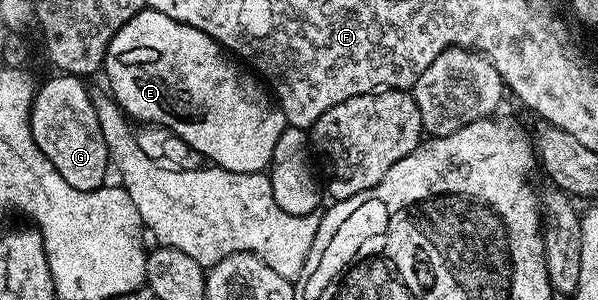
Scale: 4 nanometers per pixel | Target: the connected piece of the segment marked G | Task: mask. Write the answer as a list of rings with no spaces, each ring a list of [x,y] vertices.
[[[67,74],[53,75],[53,80],[48,80],[40,89],[35,89],[35,96],[32,102],[31,125],[34,142],[38,144],[39,150],[50,158],[54,170],[74,186],[74,190],[92,192],[95,188],[101,187],[104,180],[110,176],[110,161],[108,158],[108,144],[102,138],[102,126],[98,122],[96,107],[92,105],[92,92],[87,88],[85,81],[79,76]]]

